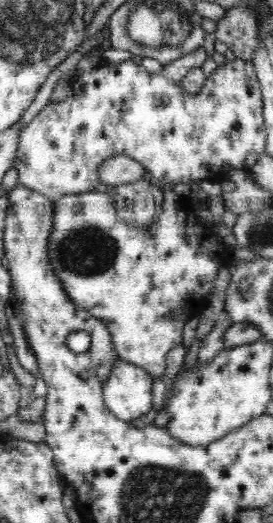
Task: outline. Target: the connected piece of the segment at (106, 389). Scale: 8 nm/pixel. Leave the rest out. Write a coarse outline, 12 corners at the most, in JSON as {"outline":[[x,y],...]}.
{"outline":[[118,358],[101,383],[106,408],[126,423],[153,412],[146,370]]}

